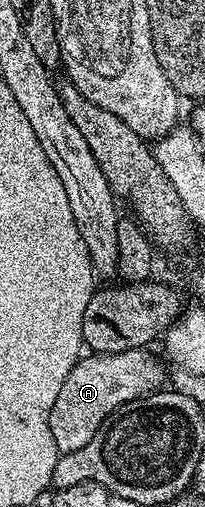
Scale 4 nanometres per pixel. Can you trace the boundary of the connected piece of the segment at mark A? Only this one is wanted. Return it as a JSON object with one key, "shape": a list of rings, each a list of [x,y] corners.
{"shape":[[[130,348],[113,354],[100,352],[84,355],[75,363],[49,414],[49,430],[53,430],[53,442],[57,442],[60,453],[81,450],[121,405],[164,387],[163,364],[149,353],[147,348]]]}

